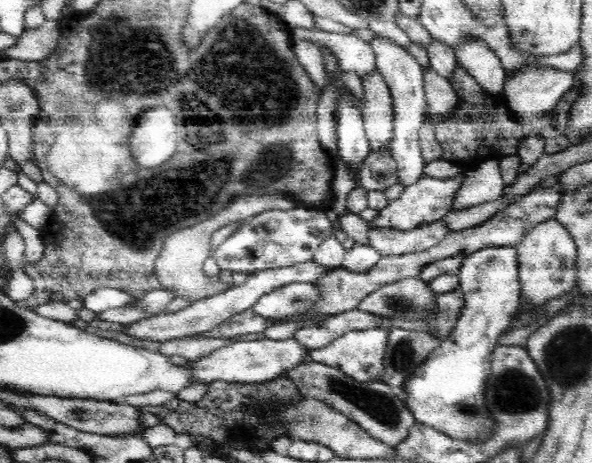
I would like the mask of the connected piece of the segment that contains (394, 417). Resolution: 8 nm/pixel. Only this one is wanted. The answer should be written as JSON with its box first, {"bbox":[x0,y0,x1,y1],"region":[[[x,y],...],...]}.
{"bbox":[283,362,418,446],"region":[[[309,362],[299,365],[295,370],[283,376],[295,382],[304,398],[314,398],[327,403],[333,409],[352,419],[371,437],[395,446],[401,443],[409,429],[418,421],[406,407],[405,401],[393,393],[387,384],[381,382],[361,382],[353,380],[339,369],[321,363]]]}

